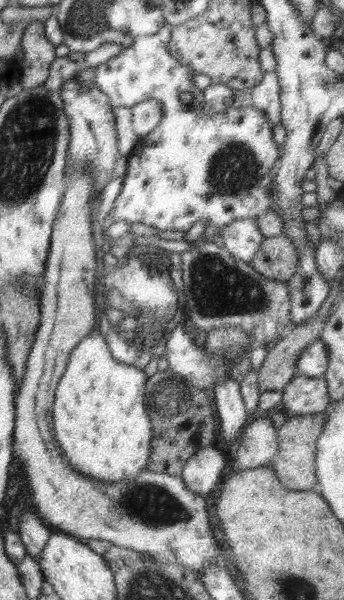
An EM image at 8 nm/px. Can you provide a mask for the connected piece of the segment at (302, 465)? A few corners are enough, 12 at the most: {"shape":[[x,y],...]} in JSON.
{"shape":[[327,412],[288,416],[268,466],[286,488],[318,489]]}

